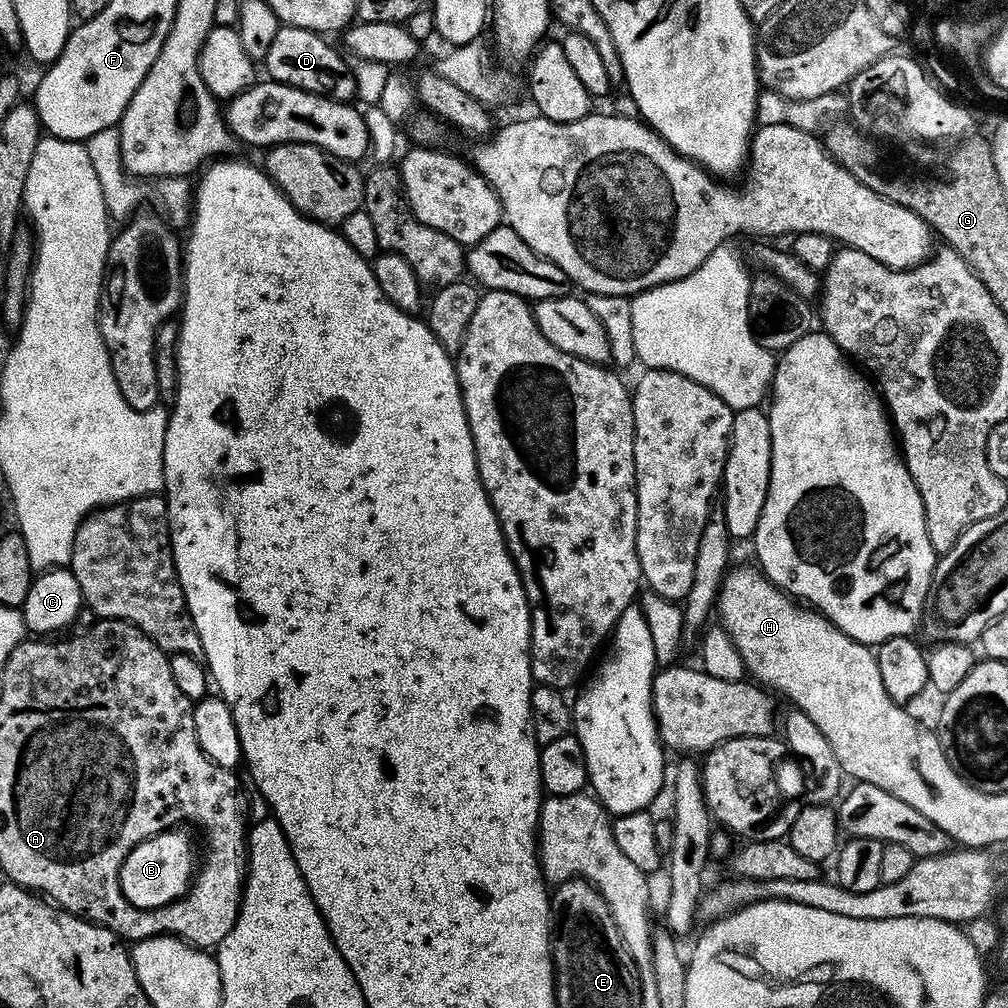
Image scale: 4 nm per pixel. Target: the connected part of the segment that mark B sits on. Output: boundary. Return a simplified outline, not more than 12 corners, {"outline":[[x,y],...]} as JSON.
{"outline":[[184,830],[146,838],[120,867],[135,908],[188,891],[192,840]]}

